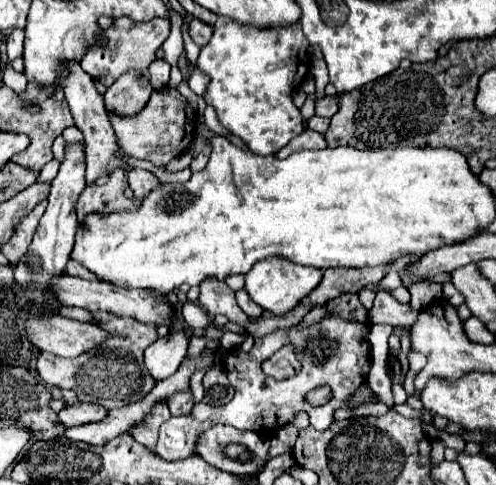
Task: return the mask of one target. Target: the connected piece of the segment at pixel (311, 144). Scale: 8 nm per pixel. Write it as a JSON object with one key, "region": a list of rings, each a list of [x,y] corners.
{"region":[[[304,129],[300,135],[296,135],[284,149],[280,149],[276,155],[278,159],[286,159],[288,155],[296,153],[296,151],[304,151],[304,149],[324,149],[326,147],[326,141],[324,141],[324,135],[322,133],[316,133],[316,131],[310,131],[310,129]]]}

